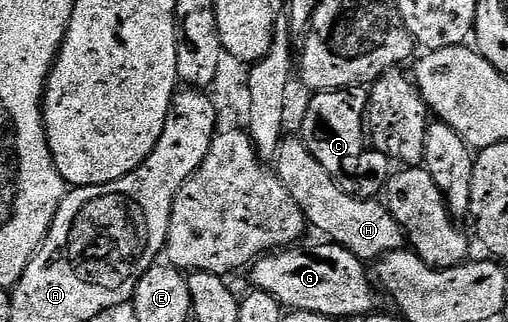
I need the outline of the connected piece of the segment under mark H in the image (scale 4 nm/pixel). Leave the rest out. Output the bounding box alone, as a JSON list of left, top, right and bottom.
[272,138,407,262]

